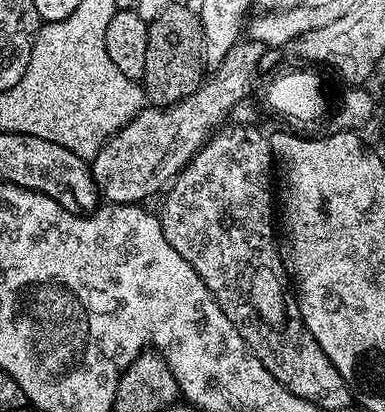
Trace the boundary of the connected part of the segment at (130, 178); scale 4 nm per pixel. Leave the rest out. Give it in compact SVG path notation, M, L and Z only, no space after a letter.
M251 39L237 41L226 59L205 76L190 96L173 105L142 108L132 121L108 138L90 161L92 178L101 198L114 205L134 205L147 202L147 197L156 192L159 194L188 166L188 160L222 121L229 118L235 105L249 96L248 88L258 74L264 50L265 46Z

